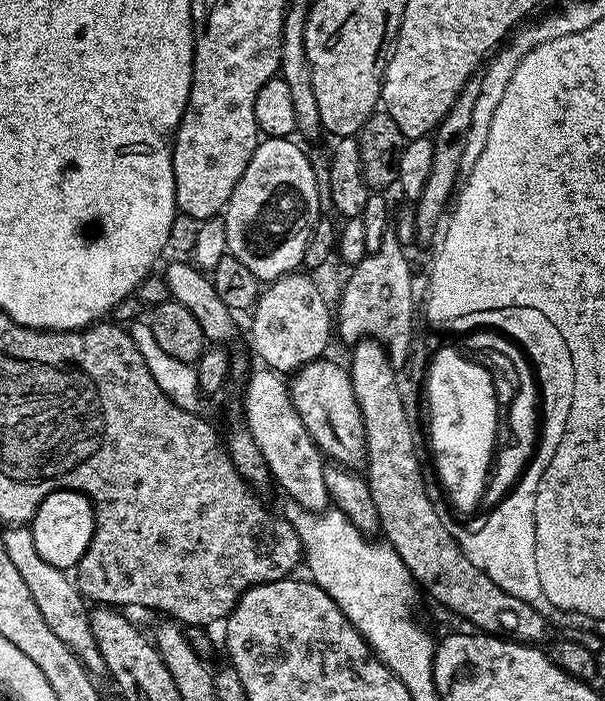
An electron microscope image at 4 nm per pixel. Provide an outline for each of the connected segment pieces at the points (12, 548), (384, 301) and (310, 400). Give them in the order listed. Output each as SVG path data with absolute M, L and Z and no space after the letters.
M8 526L3 529L2 539L6 544L6 554L10 554L18 574L22 574L22 579L26 581L26 587L30 589L30 594L34 594L34 602L38 602L38 610L42 610L42 618L46 618L46 626L70 646L70 650L78 659L83 662L89 673L97 674L105 671L104 659L98 650L98 642L92 633L92 617L86 597L80 593L71 579L66 577L65 569L50 566L42 554L34 546L32 529L28 526Z
M389 230L382 246L364 255L350 272L340 292L340 305L334 308L335 331L348 346L355 346L361 340L375 340L383 345L393 361L399 362L409 355L414 340L414 268L408 265L408 256L400 249L395 231Z
M321 358L297 368L287 385L288 392L310 438L323 455L337 464L356 470L368 459L362 414L354 398L349 369L339 368L334 361L328 359Z

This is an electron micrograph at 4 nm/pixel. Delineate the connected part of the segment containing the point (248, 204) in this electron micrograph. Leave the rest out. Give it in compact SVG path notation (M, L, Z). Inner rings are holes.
M264 138L257 144L254 154L250 158L250 162L246 166L246 170L242 174L242 178L238 178L238 186L234 186L234 190L228 199L228 207L222 213L222 219L226 226L226 242L228 243L228 255L238 258L238 262L242 262L242 266L246 266L246 270L250 270L262 282L271 282L295 273L297 269L304 263L304 255L306 254L306 242L310 238L312 228L316 221L321 219L320 212L320 196L322 200L322 188L316 185L316 172L312 169L312 164L308 161L308 156L295 144L292 138Z

